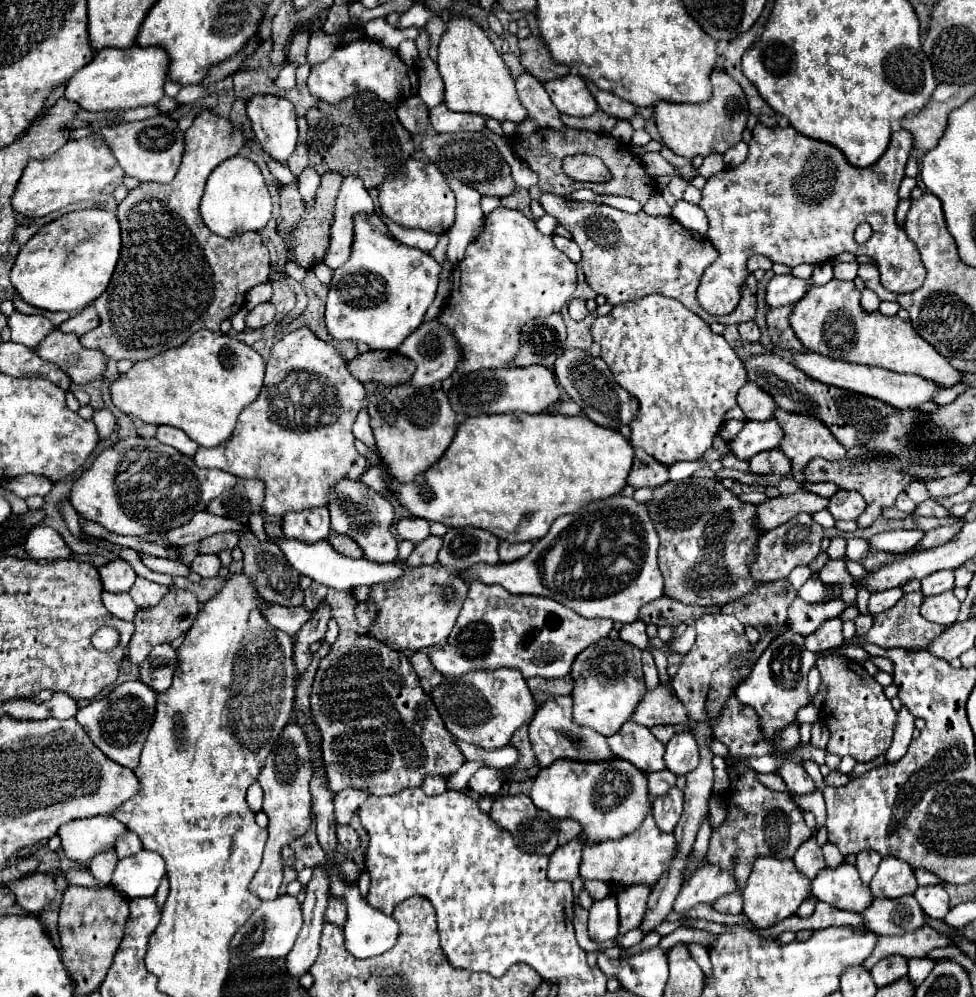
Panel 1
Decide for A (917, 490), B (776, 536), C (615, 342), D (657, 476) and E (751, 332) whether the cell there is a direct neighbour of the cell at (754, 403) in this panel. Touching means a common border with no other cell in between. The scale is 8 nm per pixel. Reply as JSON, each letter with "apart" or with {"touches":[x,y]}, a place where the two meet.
{"A":"apart","B":"apart","C":{"touches":[737,392]},"D":"apart","E":"apart"}

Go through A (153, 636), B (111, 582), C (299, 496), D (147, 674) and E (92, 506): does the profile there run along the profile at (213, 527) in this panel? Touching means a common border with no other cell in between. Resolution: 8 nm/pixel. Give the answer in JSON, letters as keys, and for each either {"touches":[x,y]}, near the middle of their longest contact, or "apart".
{"A":"apart","B":"apart","C":"apart","D":"apart","E":{"touches":[172,529]}}

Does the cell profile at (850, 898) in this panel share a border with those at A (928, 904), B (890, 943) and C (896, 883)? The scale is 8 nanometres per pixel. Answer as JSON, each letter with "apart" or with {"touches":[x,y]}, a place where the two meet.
{"A":"apart","B":"apart","C":{"touches":[870,891]}}

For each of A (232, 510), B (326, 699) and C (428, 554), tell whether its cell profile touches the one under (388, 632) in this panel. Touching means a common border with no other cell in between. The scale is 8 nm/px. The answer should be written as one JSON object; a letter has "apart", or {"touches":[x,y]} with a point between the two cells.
{"A":"apart","B":{"touches":[386,643]},"C":{"touches":[420,565]}}

